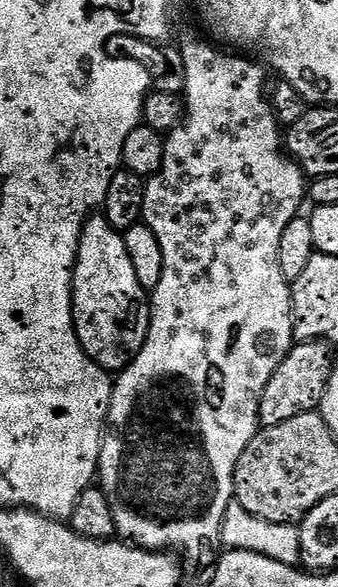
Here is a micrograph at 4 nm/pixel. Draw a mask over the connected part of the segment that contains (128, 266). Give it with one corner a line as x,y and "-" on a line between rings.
92,215
88,217
87,222
83,224
83,234
79,240
79,250
75,256
75,267
71,274
71,310
73,311
73,323
75,324
75,334
81,343
81,347
102,369
108,371
122,371
126,369
127,364
138,355
141,347
147,338
147,332
151,326
151,303
148,290
141,287
137,279
137,271
133,271
133,262
129,259
129,251
125,248
125,239
123,234
117,232
113,226
107,222
106,217
102,215

